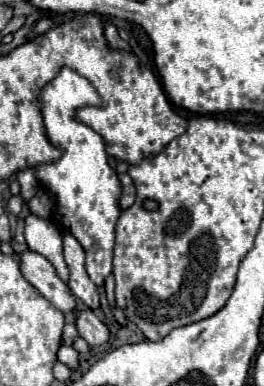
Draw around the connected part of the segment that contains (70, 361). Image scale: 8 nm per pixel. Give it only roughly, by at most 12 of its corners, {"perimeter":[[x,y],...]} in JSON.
{"perimeter":[[62,344],[58,362],[70,370],[82,364],[80,354],[72,346]]}

